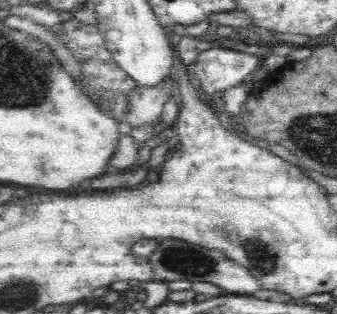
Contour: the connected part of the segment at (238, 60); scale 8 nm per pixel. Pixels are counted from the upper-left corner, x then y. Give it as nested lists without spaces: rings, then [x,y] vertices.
[[[204,47],[195,60],[195,75],[213,100],[219,92],[249,80],[250,74],[262,65],[262,59],[230,48]]]

